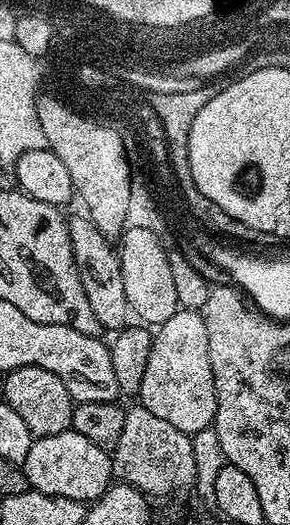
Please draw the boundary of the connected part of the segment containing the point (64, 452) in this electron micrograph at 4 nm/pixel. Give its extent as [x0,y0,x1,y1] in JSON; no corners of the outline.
[21,430,114,502]

